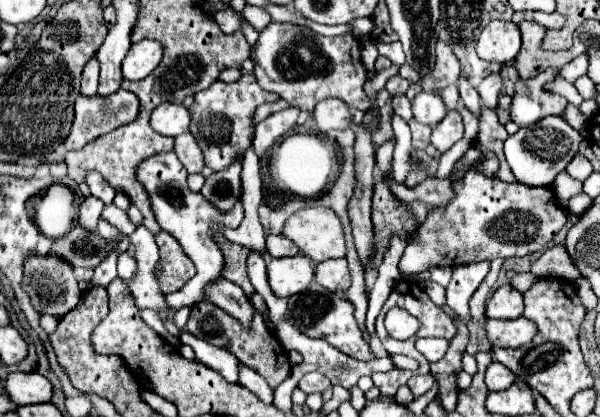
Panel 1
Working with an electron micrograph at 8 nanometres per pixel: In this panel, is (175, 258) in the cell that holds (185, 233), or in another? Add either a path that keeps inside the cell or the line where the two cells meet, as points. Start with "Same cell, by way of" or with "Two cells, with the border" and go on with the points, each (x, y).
Two cells, with the border (161, 231), (168, 232), (168, 234), (171, 234), (178, 240), (183, 251), (192, 260), (194, 267), (193, 278), (188, 280), (180, 290), (166, 295)

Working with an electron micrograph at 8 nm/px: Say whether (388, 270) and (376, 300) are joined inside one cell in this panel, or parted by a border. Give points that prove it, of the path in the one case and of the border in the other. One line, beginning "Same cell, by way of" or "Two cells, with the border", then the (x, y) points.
Same cell, by way of (382, 285)

